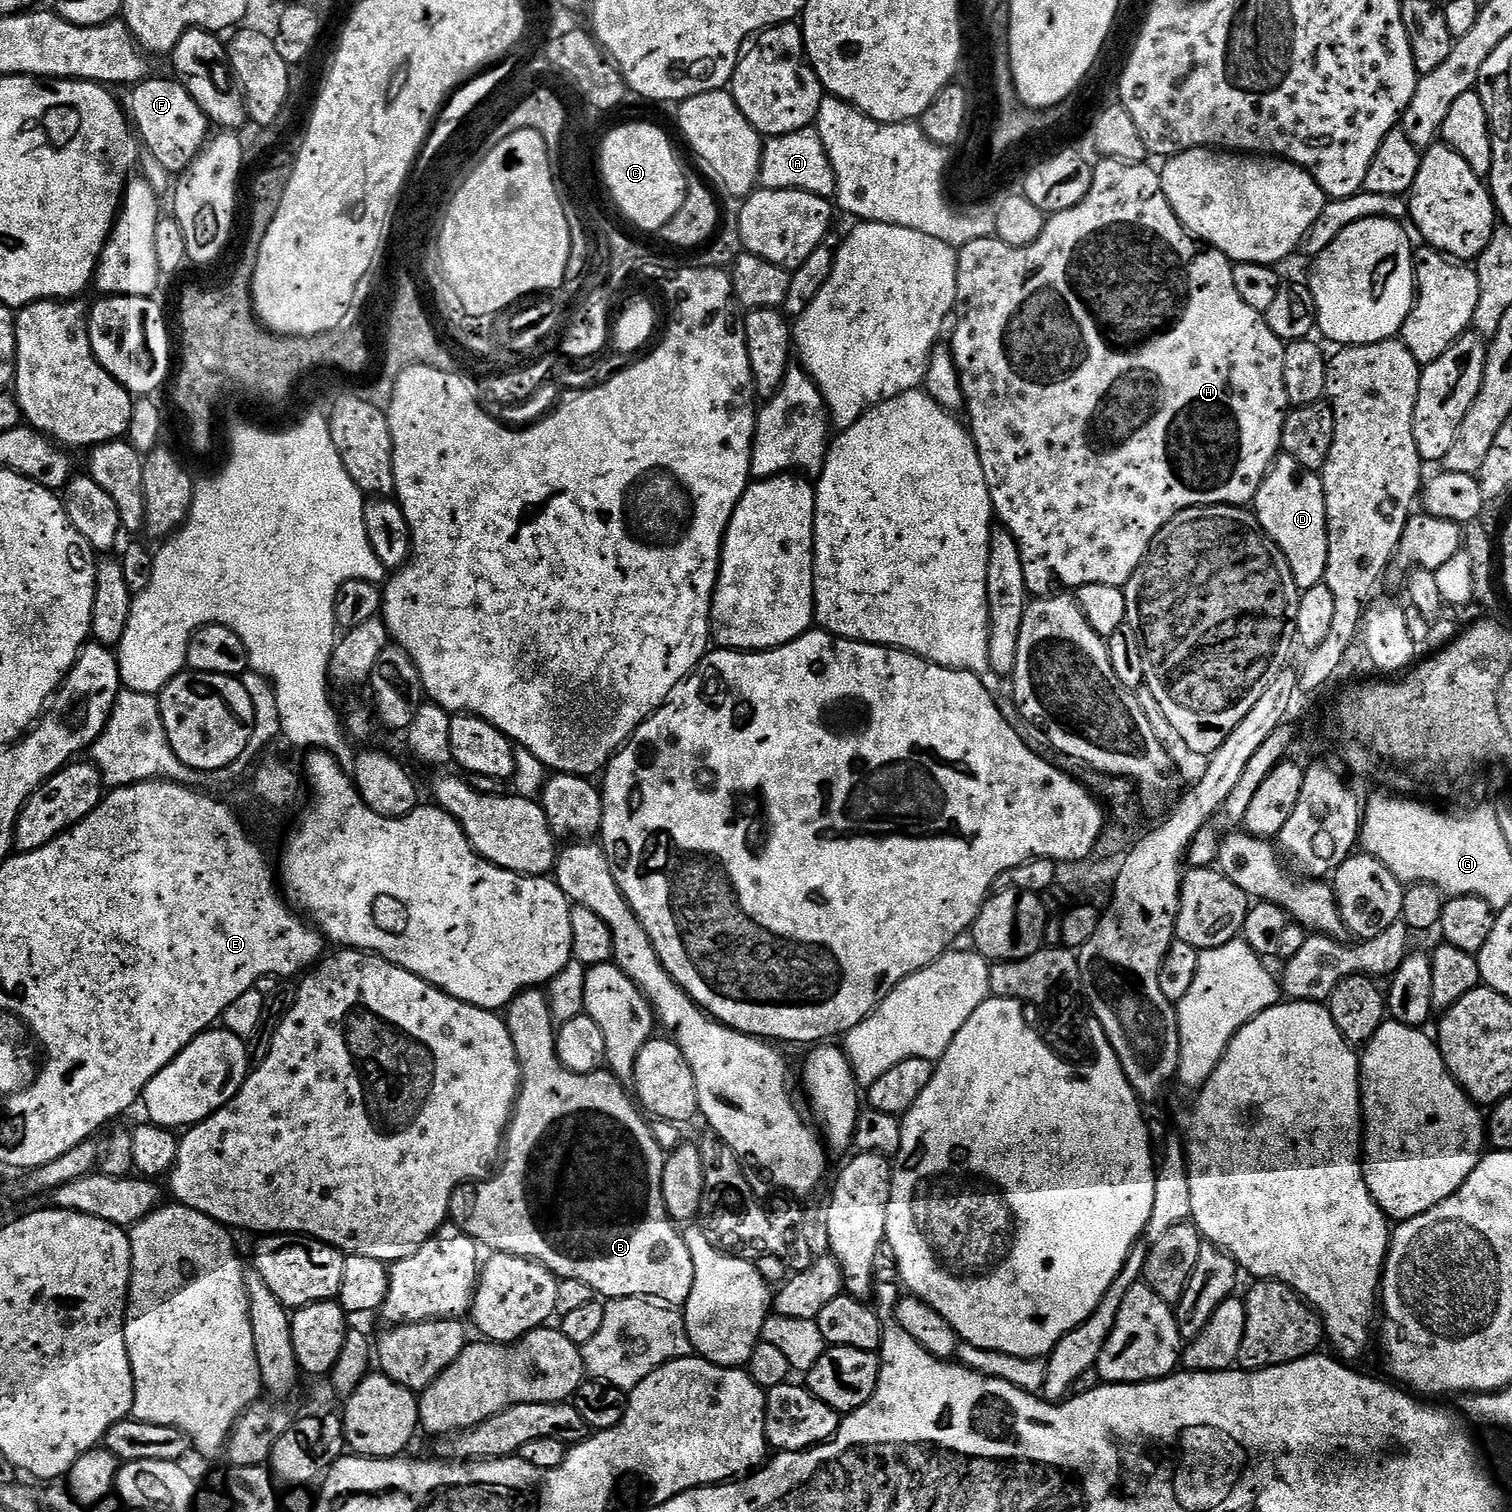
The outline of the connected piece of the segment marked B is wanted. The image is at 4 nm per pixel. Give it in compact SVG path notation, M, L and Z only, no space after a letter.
M529 990L517 994L506 1009L506 1023L520 1063L520 1095L516 1098L516 1107L512 1110L512 1118L502 1145L502 1163L495 1175L477 1187L480 1189L476 1192L476 1201L473 1202L468 1217L462 1220L464 1232L471 1240L492 1252L505 1252L527 1260L537 1260L560 1280L586 1282L586 1286L590 1286L593 1293L600 1298L621 1300L627 1296L642 1296L665 1306L684 1305L690 1298L690 1290L694 1290L694 1258L676 1221L668 1217L666 1202L662 1198L662 1174L666 1152L652 1137L649 1121L634 1103L629 1089L627 1092L624 1089L627 1087L607 1070L574 1074L566 1070L566 1066L562 1066L562 1062L556 1056L556 1028L548 1012L548 997L543 991Z

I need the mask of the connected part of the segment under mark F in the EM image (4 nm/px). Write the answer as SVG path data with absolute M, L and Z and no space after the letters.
M145 78L131 89L130 120L147 155L158 158L158 162L162 162L162 166L170 174L179 174L192 165L194 158L198 158L198 154L208 143L210 125L206 114L198 110L198 102L190 98L186 86L182 86L179 80L152 79Z

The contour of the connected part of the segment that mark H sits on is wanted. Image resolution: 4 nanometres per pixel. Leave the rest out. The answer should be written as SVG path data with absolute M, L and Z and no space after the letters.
M1101 159L1101 160L1100 160L1100 161L1099 161L1099 163L1100 163L1100 165L1099 165L1099 164L1098 164L1098 163L1097 163L1097 164L1096 164L1096 165L1095 165L1095 167L1093 167L1093 170L1092 170L1092 176L1093 176L1093 182L1092 182L1092 185L1091 185L1091 186L1090 186L1090 190L1089 190L1089 193L1088 193L1088 194L1086 194L1086 196L1085 196L1085 197L1084 197L1084 198L1082 198L1082 200L1081 200L1081 201L1080 201L1080 202L1078 202L1078 204L1077 204L1077 205L1074 205L1074 206L1072 206L1072 207L1071 207L1071 208L1069 208L1069 209L1066 209L1066 210L1062 210L1062 211L1061 211L1061 212L1054 212L1054 213L1051 213L1051 215L1049 215L1049 216L1048 216L1048 217L1047 217L1047 219L1045 219L1045 222L1044 222L1044 229L1043 229L1043 230L1042 230L1042 232L1041 232L1041 233L1040 233L1040 234L1038 234L1038 238L1037 238L1037 239L1036 239L1036 240L1035 240L1035 242L1033 242L1033 243L1032 243L1032 244L1031 244L1031 245L1030 245L1030 246L1022 246L1022 247L1021 247L1021 248L1015 248L1015 247L1014 247L1014 246L1006 246L1006 242L1002 242L1002 241L1001 241L1001 240L998 240L998 239L995 239L995 238L985 238L985 239L982 239L982 240L975 240L975 241L974 241L974 242L970 242L970 243L969 243L969 244L966 244L966 245L963 245L963 247L961 247L961 248L960 248L960 249L959 249L959 252L958 252L958 294L957 294L957 295L956 295L956 306L955 306L955 309L954 309L954 320L955 320L955 316L956 316L956 325L954 325L954 326L953 326L953 328L952 328L952 341L950 341L950 347L951 347L951 349L952 349L952 357L953 357L953 358L954 358L954 362L955 362L955 363L956 363L956 369L957 369L957 370L958 370L958 374L959 374L959 375L960 375L960 385L961 385L961 386L962 386L962 394L963 394L963 395L964 395L964 408L965 408L965 409L966 409L966 413L967 413L967 412L968 412L968 420L967 420L967 419L966 419L966 424L967 424L967 427L968 427L968 428L969 428L969 429L970 429L970 431L971 431L971 433L972 433L972 441L973 441L973 442L974 442L974 443L976 443L976 449L977 449L977 450L978 450L978 458L979 458L979 459L980 459L980 461L981 461L981 462L982 462L982 474L986 474L986 486L987 486L987 487L988 487L988 489L989 489L989 490L990 490L990 498L991 498L991 499L992 499L992 510L993 510L993 513L994 513L994 516L995 516L995 519L996 519L996 520L997 520L997 521L999 521L999 523L1000 523L1000 524L1001 524L1001 525L1003 525L1003 527L1005 527L1005 528L1007 528L1007 529L1008 529L1008 533L1009 533L1009 534L1010 534L1010 535L1011 535L1011 536L1012 536L1012 537L1013 537L1013 538L1014 538L1014 542L1016 542L1016 543L1017 543L1017 544L1018 544L1018 554L1022 554L1022 574L1026 574L1026 586L1027 586L1027 587L1028 587L1028 591L1029 591L1029 593L1031 593L1031 595L1032 595L1032 596L1033 596L1033 597L1036 597L1036 598L1043 598L1043 597L1045 597L1045 596L1047 596L1047 595L1049 595L1049 594L1052 594L1052 593L1055 593L1055 592L1056 592L1056 591L1057 591L1057 589L1059 589L1059 588L1056 588L1056 587L1058 587L1058 586L1059 586L1059 584L1061 584L1061 586L1062 586L1062 587L1064 587L1064 588L1061 588L1061 589L1064 589L1064 590L1078 590L1078 589L1079 589L1079 588L1081 588L1081 587L1082 587L1082 586L1090 586L1090 585L1091 585L1091 584L1097 584L1097 585L1098 585L1098 586L1114 586L1114 587L1115 587L1115 588L1123 588L1123 587L1124 587L1124 585L1125 585L1125 584L1127 584L1127 583L1128 583L1128 580L1129 580L1129 579L1130 579L1130 578L1131 578L1131 576L1132 576L1132 575L1133 575L1133 574L1134 574L1134 570L1138 570L1138 566L1139 566L1139 565L1140 565L1140 563L1142 563L1142 561L1144 561L1144 555L1145 555L1145 554L1147 554L1147 552L1148 552L1148 549L1149 549L1149 548L1151 548L1151 547L1152 547L1152 543L1153 543L1153 542L1154 542L1154 538L1155 538L1155 537L1156 537L1156 536L1157 536L1157 535L1158 535L1158 534L1159 534L1159 533L1160 533L1160 532L1161 532L1161 531L1162 531L1162 529L1164 529L1164 528L1165 528L1165 526L1167 526L1167 525L1168 525L1168 524L1169 524L1169 523L1170 523L1170 521L1172 521L1172 520L1175 520L1175 518L1176 518L1176 515L1177 515L1177 514L1179 514L1179 513L1180 513L1180 512L1184 512L1184 511L1185 511L1185 510L1186 510L1186 509L1188 509L1188 508L1203 508L1203 507L1205 507L1205 506L1248 506L1248 505L1251 505L1251 504L1252 504L1252 503L1253 503L1253 501L1255 501L1255 499L1256 499L1256 491L1257 491L1257 490L1259 490L1259 489L1260 489L1260 484L1261 484L1261 483L1262 483L1262 482L1263 482L1263 480L1264 480L1264 476L1265 476L1265 474L1267 474L1267 473L1268 473L1268 469L1269 469L1269 468L1271 468L1271 467L1272 467L1272 465L1273 465L1273 464L1275 464L1275 463L1276 463L1276 458L1277 458L1277 456L1279 456L1279 455L1281 455L1281 452L1282 452L1282 449L1281 449L1281 447L1280 447L1280 443L1281 443L1281 442L1282 442L1282 422L1283 422L1283 421L1284 421L1284 418L1285 418L1285 415L1286 415L1286 413L1287 413L1287 412L1288 412L1288 411L1289 411L1289 408L1290 408L1290 405L1289 405L1289 402L1288 402L1288 399L1287 399L1287 398L1286 398L1286 382L1285 382L1285 381L1284 381L1284 379L1283 379L1283 378L1282 378L1282 362L1283 362L1283 361L1284 361L1284 349L1285 349L1285 347L1286 347L1286 344L1285 344L1285 341L1283 341L1283 340L1279 340L1279 339L1278 339L1278 337L1277 337L1277 336L1276 336L1276 335L1275 335L1275 334L1274 334L1274 330L1270 330L1270 326L1269 326L1269 325L1268 325L1268 321L1267 321L1267 319L1266 319L1266 316L1265 316L1265 313L1263 313L1263 312L1259 312L1259 311L1258 311L1258 310L1254 310L1254 306L1246 306L1246 302L1242 302L1242 297L1240 297L1240 296L1239 296L1239 295L1238 295L1238 290L1237 290L1237 288L1235 288L1235 286L1234 286L1234 270L1233 270L1233 269L1232 269L1232 266L1233 266L1233 261L1231 261L1231 260L1229 260L1229 258L1228 258L1228 256L1227 256L1227 255L1226 255L1226 254L1222 254L1222 253L1221 253L1221 252L1220 252L1220 251L1218 251L1218 250L1217 250L1217 248L1211 248L1211 247L1210 247L1210 245L1208 245L1208 244L1205 244L1205 243L1204 243L1204 241L1203 241L1203 240L1198 240L1198 239L1196 239L1196 237L1195 237L1195 236L1193 236L1193 235L1192 235L1192 233L1191 233L1191 232L1189 232L1189 231L1188 231L1188 229L1187 229L1187 228L1185 228L1185 226L1184 226L1184 224L1183 224L1183 222L1181 222L1181 220L1180 220L1180 219L1179 219L1179 218L1177 218L1177 216L1176 216L1176 215L1175 215L1175 214L1174 214L1174 210L1173 210L1173 209L1172 209L1172 207L1171 207L1171 206L1170 206L1170 202L1169 202L1169 201L1168 201L1168 199L1167 199L1167 198L1166 198L1166 194L1165 194L1165 193L1164 193L1164 191L1163 191L1163 190L1162 190L1162 186L1161 186L1161 185L1160 185L1160 174L1159 174L1159 171L1157 171L1157 169L1156 169L1156 168L1155 168L1155 167L1154 167L1154 168L1153 168L1153 169L1152 169L1152 168L1151 168L1151 166L1150 166L1150 165L1151 165L1151 163L1148 163L1148 162L1145 162L1145 163L1143 163L1143 164L1127 164L1127 163L1126 163L1126 162L1122 162L1122 161L1121 161L1121 160L1105 160L1105 159Z

